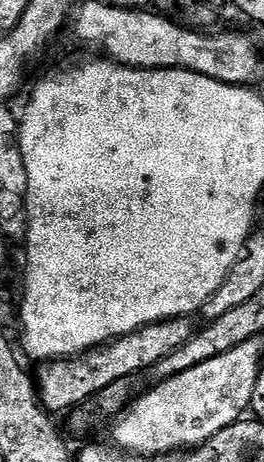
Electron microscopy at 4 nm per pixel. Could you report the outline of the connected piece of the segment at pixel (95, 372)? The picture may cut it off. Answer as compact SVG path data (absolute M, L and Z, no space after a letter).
M172 317L169 321L162 321L158 325L147 325L144 329L134 331L128 337L119 337L116 341L109 341L99 349L92 349L87 355L79 359L54 361L39 366L38 396L41 405L53 415L64 413L83 401L95 398L106 387L116 381L127 381L135 378L135 373L143 374L151 365L158 363L158 359L166 359L178 347L182 347L193 335L194 323L192 317Z

